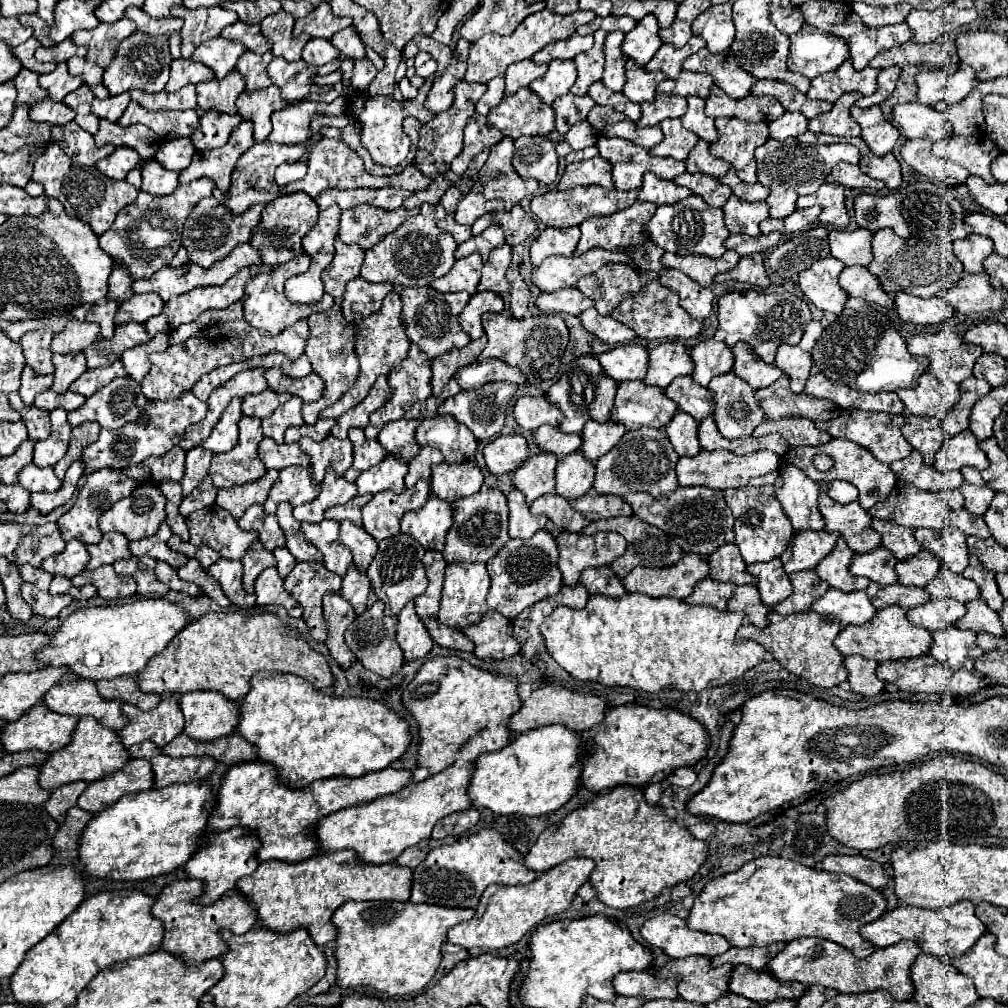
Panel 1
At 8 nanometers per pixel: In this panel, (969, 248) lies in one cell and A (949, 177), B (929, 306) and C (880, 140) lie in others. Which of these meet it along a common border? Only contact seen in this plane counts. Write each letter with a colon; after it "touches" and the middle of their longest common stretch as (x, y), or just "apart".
A: apart
B: apart
C: apart

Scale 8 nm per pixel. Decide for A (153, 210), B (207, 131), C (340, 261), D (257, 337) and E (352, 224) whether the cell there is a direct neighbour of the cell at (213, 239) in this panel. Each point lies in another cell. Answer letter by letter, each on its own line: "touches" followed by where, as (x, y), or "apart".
A: touches (187, 216)
B: apart
C: apart
D: apart
E: apart

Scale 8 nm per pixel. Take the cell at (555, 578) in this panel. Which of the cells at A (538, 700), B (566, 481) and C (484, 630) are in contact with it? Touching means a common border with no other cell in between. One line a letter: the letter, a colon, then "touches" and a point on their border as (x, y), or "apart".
A: apart
B: apart
C: touches (500, 613)

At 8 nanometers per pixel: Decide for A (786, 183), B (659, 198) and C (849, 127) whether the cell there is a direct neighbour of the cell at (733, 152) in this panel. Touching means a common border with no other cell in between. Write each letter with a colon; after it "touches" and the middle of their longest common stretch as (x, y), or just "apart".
A: touches (756, 160)
B: apart
C: apart

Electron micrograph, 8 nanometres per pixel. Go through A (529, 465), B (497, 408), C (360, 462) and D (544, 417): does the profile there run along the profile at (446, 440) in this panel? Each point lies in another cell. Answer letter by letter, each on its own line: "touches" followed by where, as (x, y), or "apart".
A: apart
B: touches (457, 422)
C: apart
D: apart

